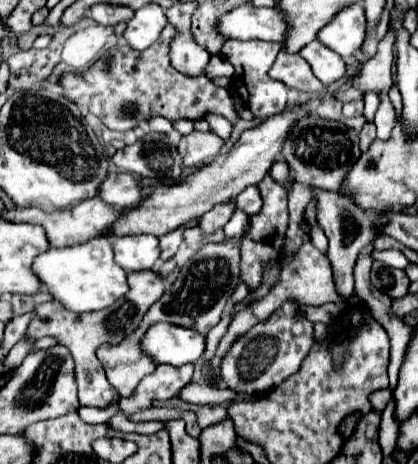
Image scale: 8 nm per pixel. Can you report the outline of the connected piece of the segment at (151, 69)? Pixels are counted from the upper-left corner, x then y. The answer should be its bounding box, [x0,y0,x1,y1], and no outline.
[59,25,239,133]

